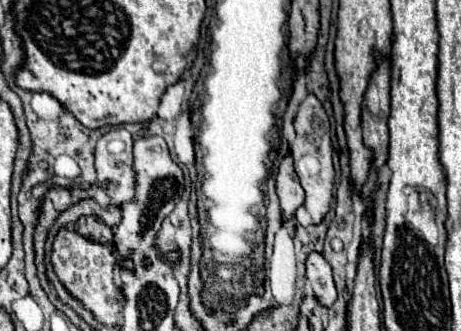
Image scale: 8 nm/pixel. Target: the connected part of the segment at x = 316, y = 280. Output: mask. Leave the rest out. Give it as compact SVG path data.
M310 252L306 260L306 278L312 284L316 298L330 306L336 300L336 288L332 280L332 270L320 252Z

